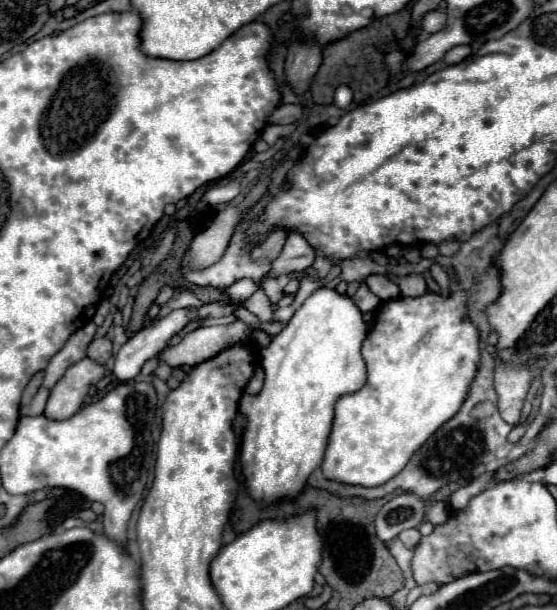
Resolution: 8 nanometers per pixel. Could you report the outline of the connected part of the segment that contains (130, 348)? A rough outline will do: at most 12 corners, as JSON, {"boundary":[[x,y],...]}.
{"boundary":[[235,305],[179,309],[141,329],[119,349],[113,367],[121,383],[167,347],[195,317],[229,315]]}

